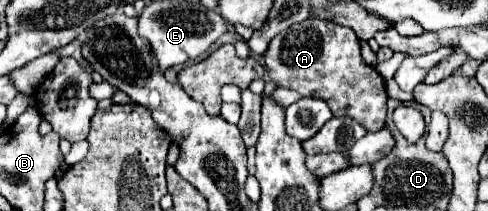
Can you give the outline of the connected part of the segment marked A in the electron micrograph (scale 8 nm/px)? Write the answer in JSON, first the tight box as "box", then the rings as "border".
{"box":[263,16,388,130],"border":[[[312,16],[274,36],[264,52],[263,62],[278,86],[292,88],[300,96],[320,98],[334,116],[350,116],[364,124],[366,130],[384,128],[388,100],[384,78],[362,60],[360,40],[346,26]]]}

